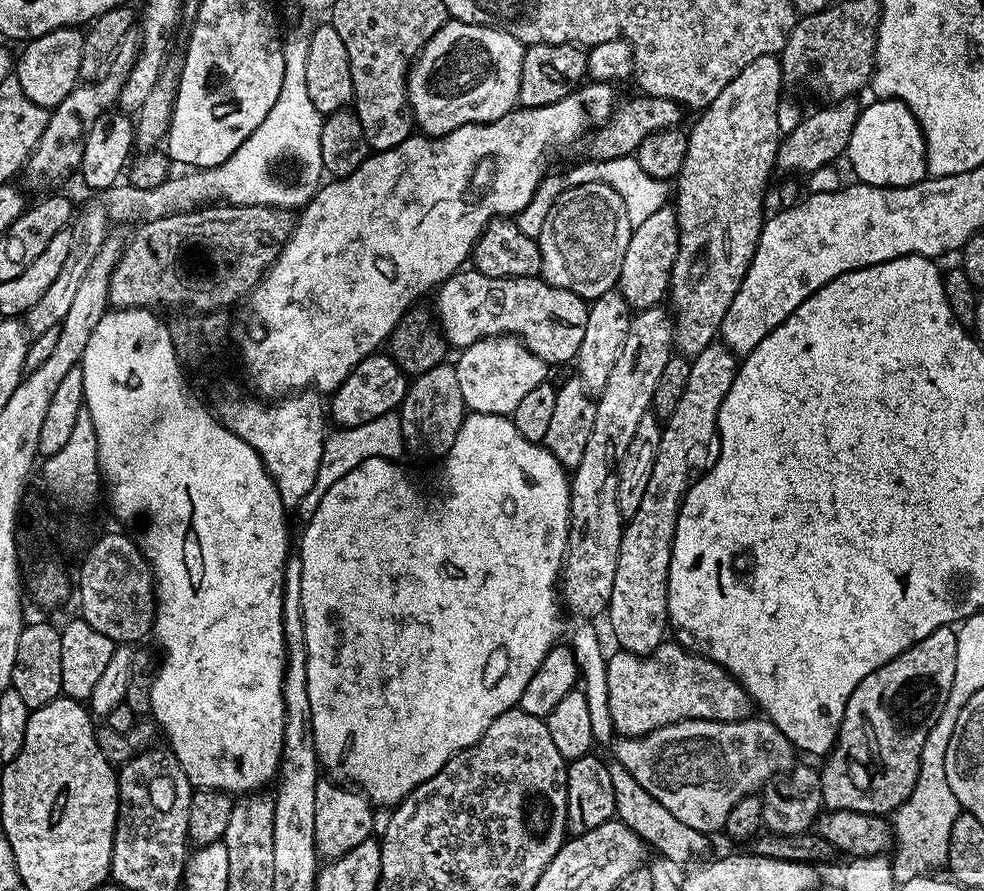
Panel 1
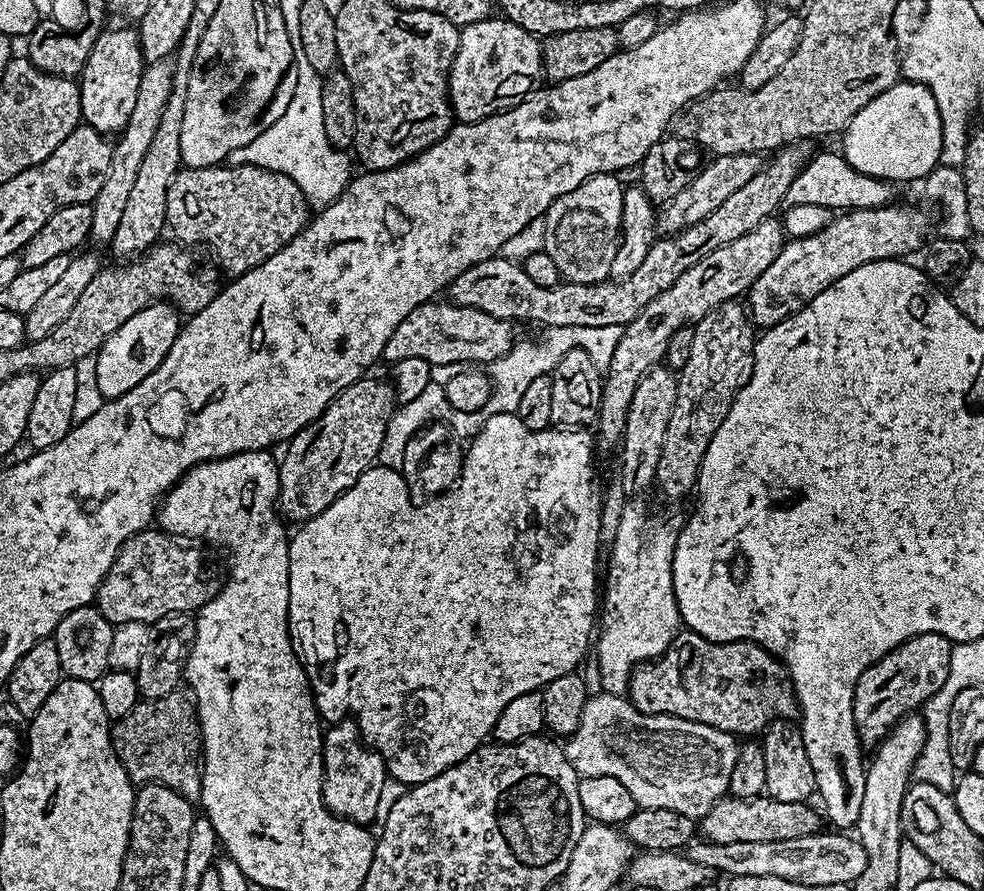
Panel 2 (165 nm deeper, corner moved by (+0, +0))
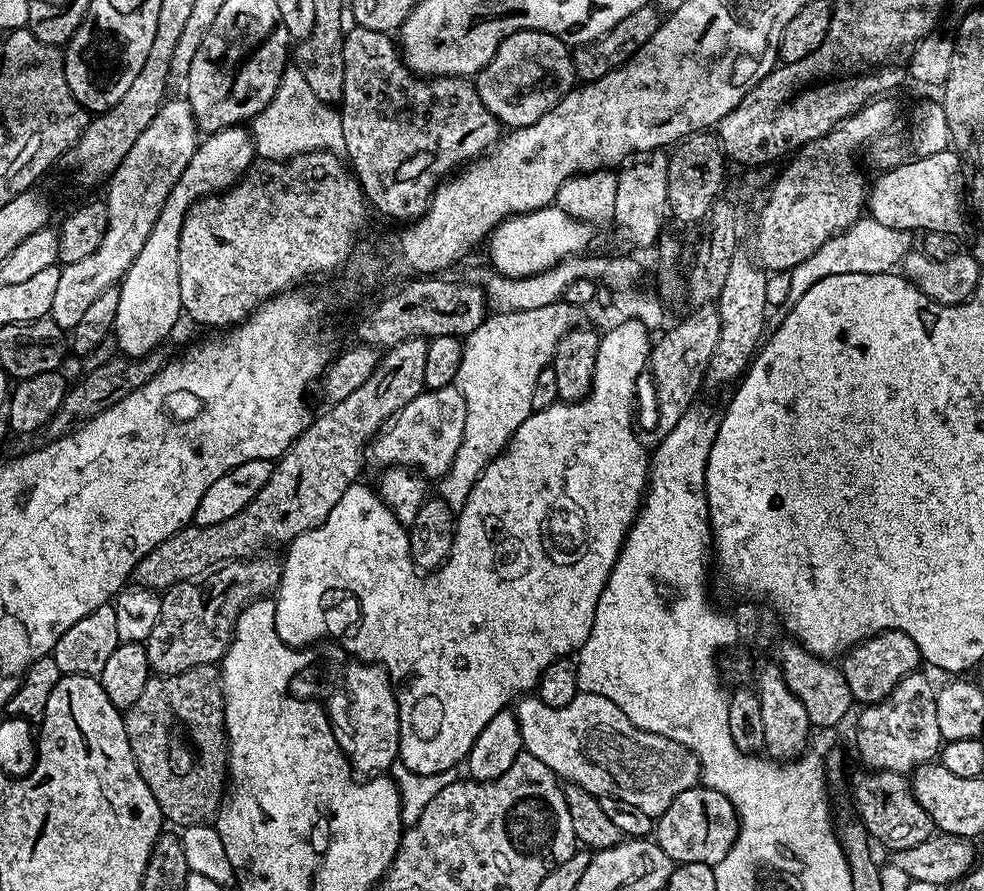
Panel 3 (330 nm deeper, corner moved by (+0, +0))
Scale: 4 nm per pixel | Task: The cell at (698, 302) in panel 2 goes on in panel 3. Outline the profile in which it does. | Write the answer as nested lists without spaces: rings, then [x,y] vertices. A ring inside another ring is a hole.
[[[892,98],[869,100],[853,116],[847,116],[833,126],[825,136],[804,145],[783,165],[785,168],[773,182],[772,193],[769,194],[768,201],[760,212],[760,221],[756,224],[754,256],[761,268],[772,274],[788,274],[792,268],[810,258],[830,237],[846,231],[861,218],[866,208],[866,182],[864,184],[863,174],[856,169],[856,151],[860,152],[867,141],[887,133],[893,127],[891,124],[896,120],[896,104],[888,99]]]

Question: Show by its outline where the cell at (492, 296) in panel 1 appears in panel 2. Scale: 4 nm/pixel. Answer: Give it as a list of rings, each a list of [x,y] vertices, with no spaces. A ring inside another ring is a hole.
[[[429,302],[410,310],[394,334],[386,338],[383,359],[389,365],[402,362],[402,358],[422,358],[430,365],[454,364],[468,366],[471,360],[477,360],[480,366],[491,365],[493,360],[505,356],[512,349],[513,325],[507,320],[499,320],[482,310],[463,308],[461,304]]]

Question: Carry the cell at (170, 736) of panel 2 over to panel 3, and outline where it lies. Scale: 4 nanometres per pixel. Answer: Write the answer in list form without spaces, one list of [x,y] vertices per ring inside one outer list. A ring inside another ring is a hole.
[[[203,664],[173,676],[153,675],[138,702],[123,713],[123,718],[134,762],[146,786],[150,786],[150,794],[154,794],[165,821],[169,825],[180,824],[181,829],[212,824],[220,812],[229,775],[228,737],[224,735],[224,686],[220,683],[219,667]]]

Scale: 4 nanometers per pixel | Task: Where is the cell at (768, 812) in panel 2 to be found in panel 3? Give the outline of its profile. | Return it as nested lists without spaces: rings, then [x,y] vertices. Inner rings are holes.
[[[697,786],[682,790],[682,794],[675,796],[662,815],[655,817],[654,839],[676,864],[702,862],[715,866],[730,852],[739,829],[740,820],[730,798],[718,794],[718,790],[713,788]]]

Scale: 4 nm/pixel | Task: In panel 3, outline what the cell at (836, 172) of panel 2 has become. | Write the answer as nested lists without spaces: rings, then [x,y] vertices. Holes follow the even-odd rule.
[[[943,148],[936,154],[909,159],[881,173],[868,190],[866,208],[869,217],[900,231],[946,233],[962,238],[968,228],[966,206],[960,202],[962,162],[958,155],[953,149]]]

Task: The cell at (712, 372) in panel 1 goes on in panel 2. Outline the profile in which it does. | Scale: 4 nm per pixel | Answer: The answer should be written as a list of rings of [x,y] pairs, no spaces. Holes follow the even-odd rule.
[[[739,299],[727,300],[714,310],[707,312],[694,325],[694,343],[690,349],[690,358],[686,358],[686,366],[678,370],[676,377],[676,397],[674,398],[674,414],[670,414],[670,422],[666,426],[666,438],[662,438],[662,458],[658,458],[655,487],[668,500],[680,500],[696,487],[700,476],[702,458],[706,458],[706,450],[730,406],[734,402],[740,387],[748,381],[752,373],[752,350],[758,339],[754,325],[749,317],[748,309]]]

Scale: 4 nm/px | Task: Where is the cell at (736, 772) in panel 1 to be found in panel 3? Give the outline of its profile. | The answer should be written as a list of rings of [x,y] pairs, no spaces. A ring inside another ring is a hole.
[[[579,691],[576,697],[566,706],[558,706],[557,708],[546,706],[546,702],[542,702],[540,697],[535,694],[528,694],[515,701],[514,711],[520,723],[520,733],[524,743],[523,751],[528,752],[534,758],[538,758],[538,762],[546,762],[546,766],[550,766],[550,770],[556,773],[561,781],[582,786],[582,790],[590,790],[590,794],[594,794],[597,798],[613,796],[622,802],[630,802],[630,806],[638,806],[638,810],[642,810],[642,814],[655,818],[662,815],[666,810],[666,806],[670,806],[670,802],[675,796],[682,794],[682,790],[697,787],[698,781],[701,779],[700,759],[697,758],[693,749],[682,746],[662,734],[650,734],[646,730],[634,726],[634,722],[630,722],[630,718],[626,718],[626,714],[622,714],[622,710],[618,710],[618,706],[614,706],[614,702],[610,702],[610,698],[602,698],[602,694]]]

